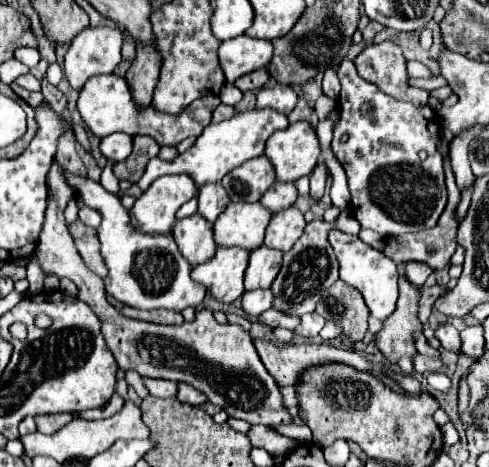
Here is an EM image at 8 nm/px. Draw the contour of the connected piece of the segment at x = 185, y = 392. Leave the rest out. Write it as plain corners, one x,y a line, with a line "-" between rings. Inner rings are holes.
178,384
178,392
176,392
176,398
180,402
186,402
186,404
192,404
192,406
200,406
206,402
206,396
202,392
198,392
194,386
190,384

